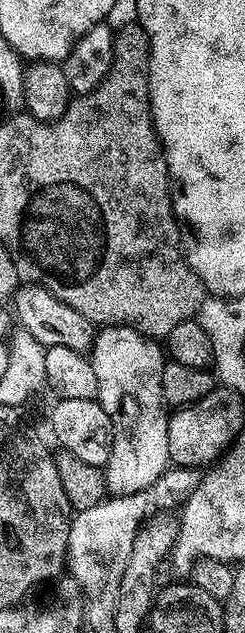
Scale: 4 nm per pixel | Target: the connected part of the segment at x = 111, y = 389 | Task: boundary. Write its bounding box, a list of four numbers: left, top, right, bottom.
[88,327,170,496]

